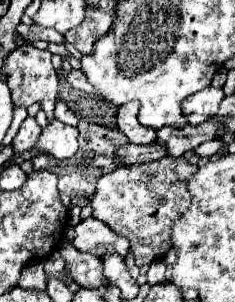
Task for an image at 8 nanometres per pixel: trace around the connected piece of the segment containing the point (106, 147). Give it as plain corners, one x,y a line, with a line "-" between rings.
85,120
79,122
79,132
81,132
81,146
75,152
73,158
69,160
57,160
51,155
37,155
33,158
34,170
47,170
59,176
59,194
61,194
61,202
67,208
73,206
87,206
91,196
95,194
95,182
103,176
109,174
117,168
115,160
113,160
113,152
117,146
125,144
127,138
115,130
115,128
107,128
107,126
99,126
99,124
89,124

